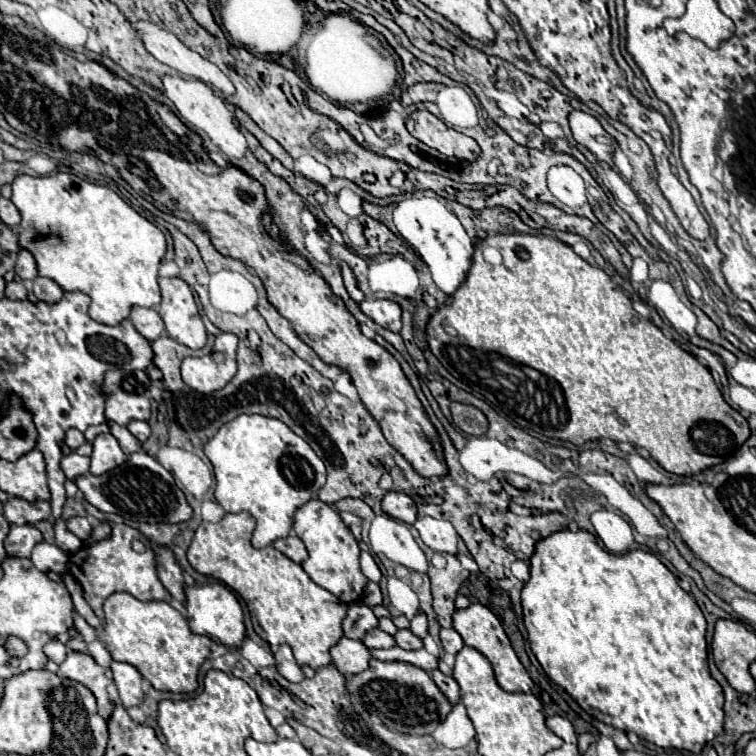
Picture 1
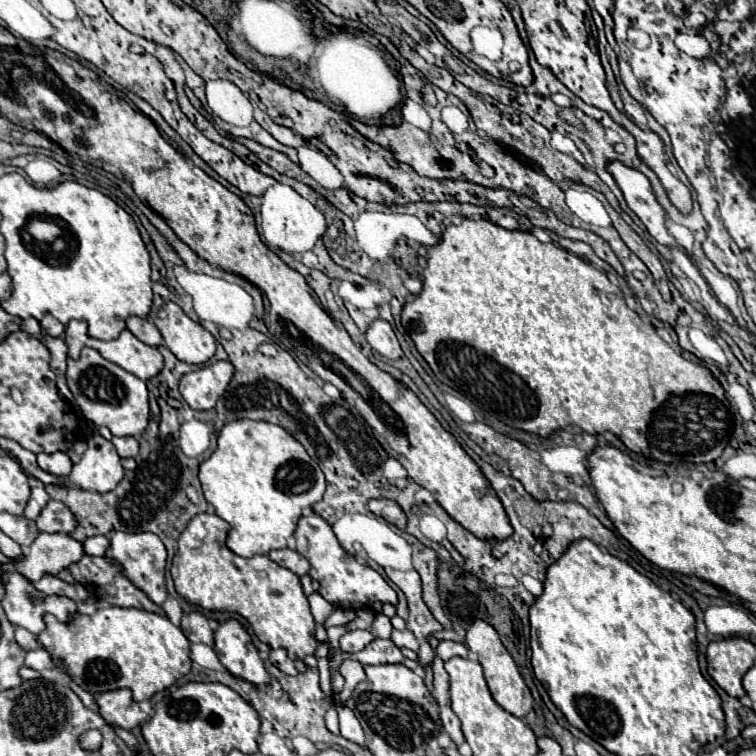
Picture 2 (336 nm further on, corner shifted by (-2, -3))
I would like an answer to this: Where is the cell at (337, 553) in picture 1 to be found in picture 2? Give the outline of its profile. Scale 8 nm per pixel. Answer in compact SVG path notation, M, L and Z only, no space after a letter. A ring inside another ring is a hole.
M311 513L309 517L301 517L297 523L297 529L295 529L295 541L297 541L295 551L301 553L311 563L311 571L309 571L311 579L319 581L319 585L321 585L317 589L317 593L333 607L367 609L375 601L397 605L397 593L391 589L391 585L387 581L383 581L383 577L375 569L371 569L369 565L361 565L355 557L345 553L345 549L339 545L337 537L335 537L331 525L323 517L319 517L315 513Z

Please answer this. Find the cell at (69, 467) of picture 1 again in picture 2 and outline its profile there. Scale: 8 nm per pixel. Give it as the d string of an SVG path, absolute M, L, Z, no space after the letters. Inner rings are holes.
M57 451L57 453L53 453L53 455L39 453L39 455L37 455L37 465L39 465L41 469L45 469L47 473L55 475L55 477L69 475L69 473L71 473L71 467L73 467L71 459L69 459L65 453L61 453L61 451Z

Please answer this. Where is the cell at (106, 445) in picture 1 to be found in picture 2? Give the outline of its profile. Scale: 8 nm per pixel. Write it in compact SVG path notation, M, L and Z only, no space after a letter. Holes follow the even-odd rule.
M93 433L87 439L87 451L83 453L81 461L73 465L71 483L75 487L107 493L113 491L119 481L123 479L123 467L113 443L103 439L99 433Z

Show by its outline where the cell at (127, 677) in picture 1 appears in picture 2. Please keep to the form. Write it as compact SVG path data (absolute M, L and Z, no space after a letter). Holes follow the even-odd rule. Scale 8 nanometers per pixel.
M115 689L115 691L105 691L97 699L99 715L109 723L117 725L121 729L131 731L133 727L141 725L147 721L147 713L139 709L139 705L133 701L129 689Z

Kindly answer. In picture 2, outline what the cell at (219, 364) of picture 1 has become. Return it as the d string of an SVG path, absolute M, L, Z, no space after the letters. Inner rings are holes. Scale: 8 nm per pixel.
M229 361L211 363L183 375L179 381L179 393L191 409L209 411L215 407L217 399L227 389L231 377L233 365Z

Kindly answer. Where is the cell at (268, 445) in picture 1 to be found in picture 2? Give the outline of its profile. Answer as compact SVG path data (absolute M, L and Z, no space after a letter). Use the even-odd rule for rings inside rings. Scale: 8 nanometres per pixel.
M239 419L221 429L217 449L207 461L199 465L197 477L201 481L205 501L215 509L221 519L231 525L231 531L227 533L227 547L241 557L267 555L271 549L285 549L303 511L321 501L325 493L323 471L307 455L303 445L283 427L253 419Z

